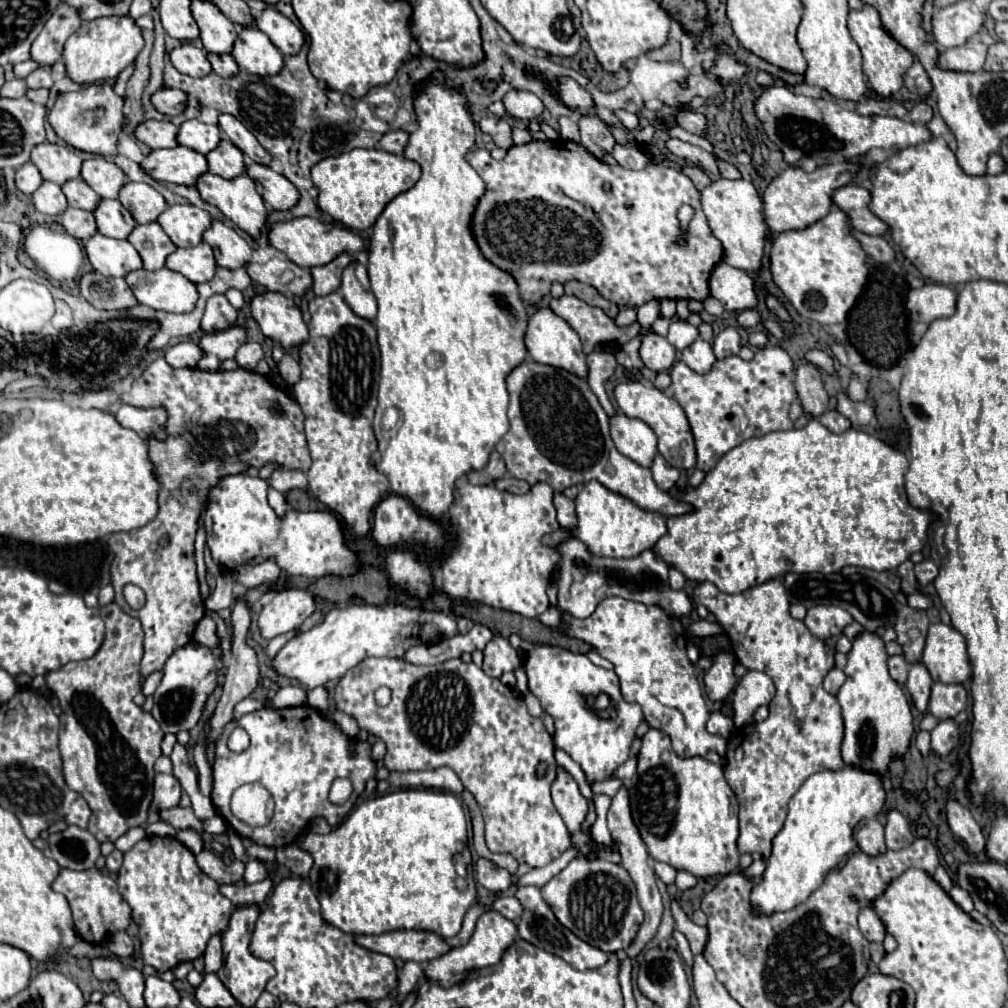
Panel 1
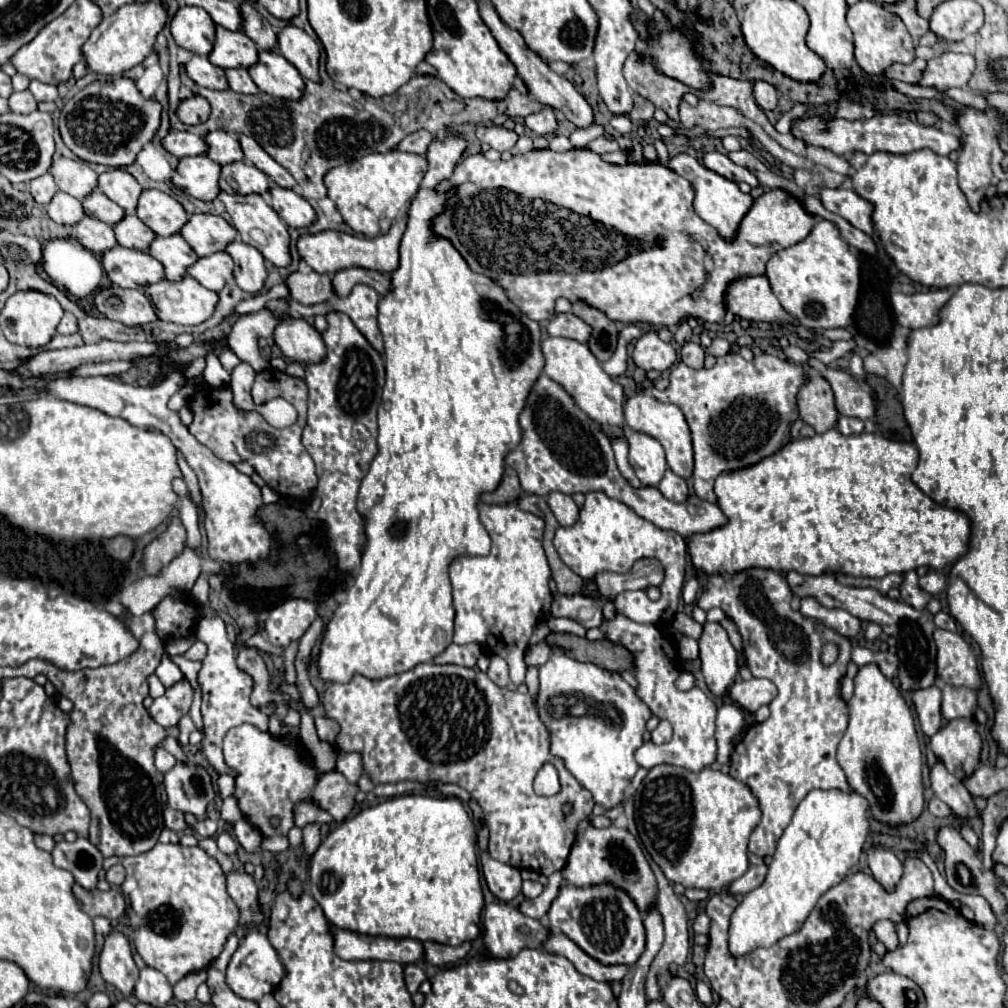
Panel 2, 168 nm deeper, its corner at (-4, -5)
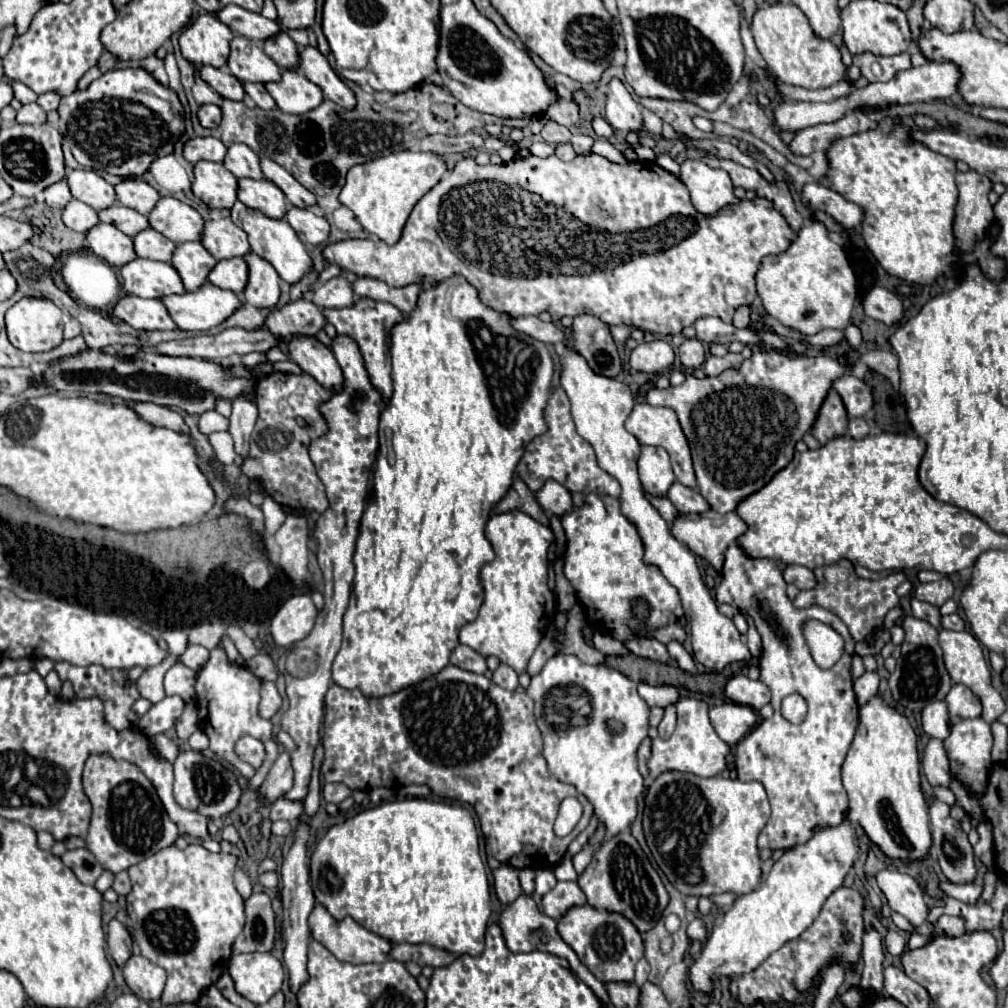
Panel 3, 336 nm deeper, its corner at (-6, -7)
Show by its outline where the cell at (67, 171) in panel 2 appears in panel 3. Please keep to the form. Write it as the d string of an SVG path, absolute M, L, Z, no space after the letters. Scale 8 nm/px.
M67 170L65 180L73 198L89 204L95 210L117 204L113 186L107 184L95 170Z

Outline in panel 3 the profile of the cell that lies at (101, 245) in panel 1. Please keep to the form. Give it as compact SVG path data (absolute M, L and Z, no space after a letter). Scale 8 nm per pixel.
M135 258L119 268L123 290L141 298L161 298L165 294L183 294L185 288L177 270L169 262Z

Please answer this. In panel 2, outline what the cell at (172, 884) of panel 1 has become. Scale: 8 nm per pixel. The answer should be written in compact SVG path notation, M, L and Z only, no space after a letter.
M157 842L145 854L123 858L121 864L127 870L127 878L121 884L123 896L131 908L129 922L135 930L133 944L147 966L161 970L169 984L175 986L181 978L191 972L199 972L211 966L211 962L221 954L227 938L239 926L239 910L231 896L227 894L227 876L219 862L205 854L201 848L187 848L181 844L161 844Z

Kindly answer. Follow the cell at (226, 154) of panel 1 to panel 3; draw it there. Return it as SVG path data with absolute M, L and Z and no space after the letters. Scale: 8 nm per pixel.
M239 178L237 198L255 210L261 210L269 218L283 218L285 210L291 206L285 194L269 180Z

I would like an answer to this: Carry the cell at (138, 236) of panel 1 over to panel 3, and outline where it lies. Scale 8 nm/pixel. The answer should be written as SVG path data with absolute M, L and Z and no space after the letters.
M183 242L177 244L171 264L179 272L185 290L193 292L205 284L209 270L215 266L215 258L203 248L201 242Z

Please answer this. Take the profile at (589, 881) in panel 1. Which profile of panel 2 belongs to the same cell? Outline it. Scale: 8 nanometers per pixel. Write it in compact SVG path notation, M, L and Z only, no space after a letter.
M563 884L559 896L553 900L549 908L547 918L553 930L563 932L585 954L589 954L591 958L605 966L613 964L631 966L645 950L645 928L637 906L623 890L617 890L609 884L587 888Z

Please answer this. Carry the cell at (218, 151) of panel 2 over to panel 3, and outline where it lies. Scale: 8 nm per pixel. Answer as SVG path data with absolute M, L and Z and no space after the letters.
M231 144L227 148L227 156L223 160L225 168L233 172L237 178L255 178L261 180L261 168L259 168L259 156L245 144Z

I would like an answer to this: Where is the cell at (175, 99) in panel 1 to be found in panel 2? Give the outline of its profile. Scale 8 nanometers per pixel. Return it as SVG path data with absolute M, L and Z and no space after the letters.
M193 96L187 100L181 100L179 108L177 108L177 116L183 124L201 124L209 118L211 114L211 106L203 96Z

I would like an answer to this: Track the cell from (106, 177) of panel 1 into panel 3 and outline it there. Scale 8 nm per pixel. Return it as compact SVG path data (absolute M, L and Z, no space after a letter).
M125 178L115 186L115 194L119 204L133 208L139 214L149 214L159 200L159 192L141 178Z

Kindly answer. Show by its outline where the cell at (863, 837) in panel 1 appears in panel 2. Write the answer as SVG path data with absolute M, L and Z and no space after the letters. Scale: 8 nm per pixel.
M873 848L869 852L869 868L873 872L873 878L887 890L893 892L897 882L903 876L903 864L901 860L885 848Z

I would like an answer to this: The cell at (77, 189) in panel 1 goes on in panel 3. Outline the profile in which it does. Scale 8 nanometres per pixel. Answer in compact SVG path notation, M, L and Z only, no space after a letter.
M115 204L111 208L105 208L105 210L99 210L99 220L101 222L109 222L109 224L115 224L123 234L127 236L135 236L137 232L145 230L149 226L147 222L147 216L131 210L131 208L125 208L121 204Z

